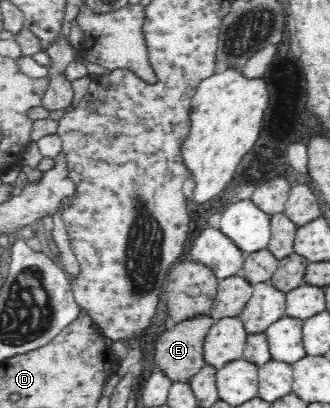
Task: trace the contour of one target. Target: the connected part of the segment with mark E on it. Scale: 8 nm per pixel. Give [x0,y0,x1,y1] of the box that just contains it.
[154,315,215,384]

